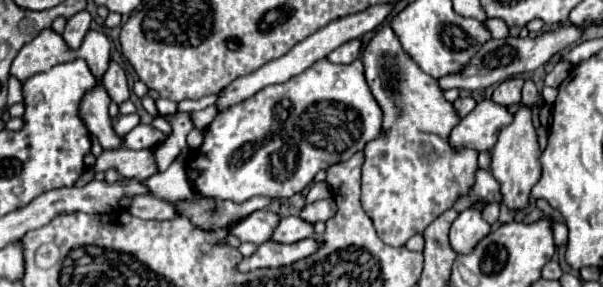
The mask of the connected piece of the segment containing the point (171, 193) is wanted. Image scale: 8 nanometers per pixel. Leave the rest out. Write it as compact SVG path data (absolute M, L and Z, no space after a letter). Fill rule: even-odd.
M180 156L170 164L170 168L166 172L158 172L158 174L146 178L144 184L150 188L152 196L158 196L168 202L176 202L180 198L192 196L192 188L186 178L184 160Z

